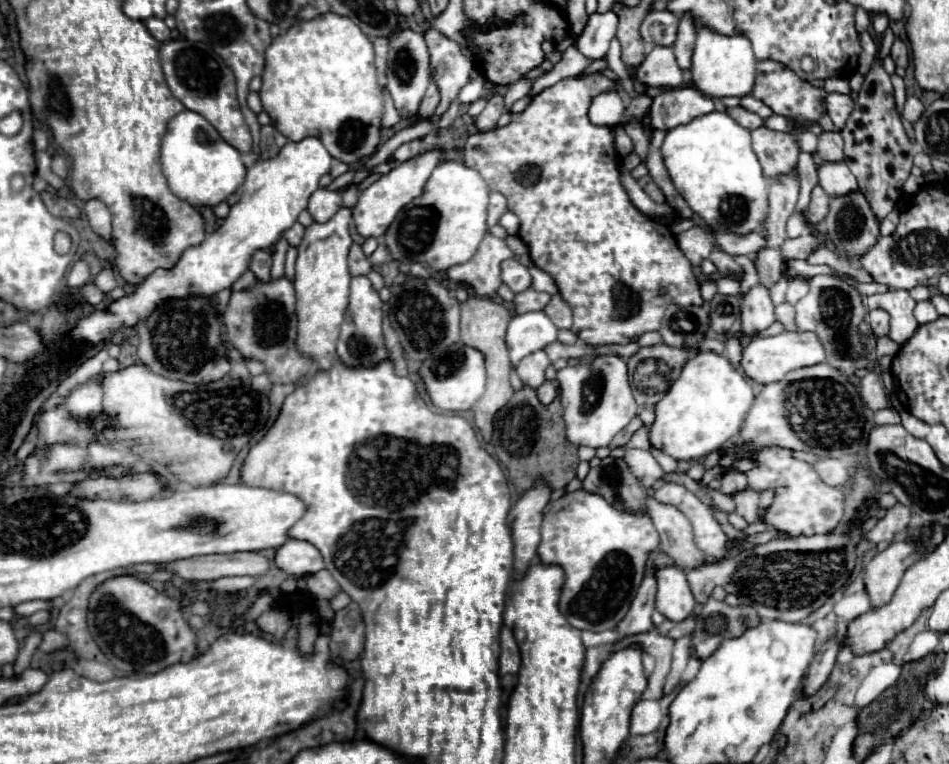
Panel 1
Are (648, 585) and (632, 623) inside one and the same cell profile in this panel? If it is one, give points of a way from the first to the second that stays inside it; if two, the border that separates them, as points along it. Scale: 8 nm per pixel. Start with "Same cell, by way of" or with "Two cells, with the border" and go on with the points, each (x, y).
Same cell, by way of (636, 610)

